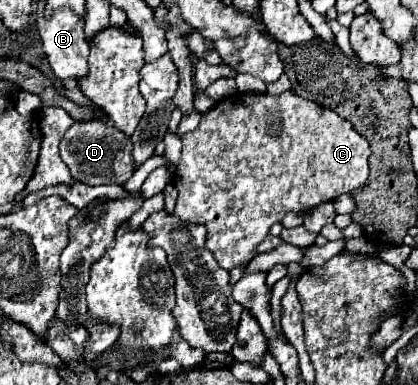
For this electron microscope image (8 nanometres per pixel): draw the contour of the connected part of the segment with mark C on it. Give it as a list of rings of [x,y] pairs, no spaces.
[[[284,91],[276,97],[268,93],[246,93],[244,97],[242,93],[234,93],[204,113],[196,131],[182,137],[182,155],[174,171],[174,185],[178,189],[174,213],[208,229],[206,249],[214,253],[222,269],[230,271],[246,265],[256,255],[256,247],[268,237],[270,227],[282,221],[286,213],[306,213],[318,203],[334,201],[362,187],[368,179],[368,155],[368,141],[344,117],[328,107],[302,99],[294,91]]]

